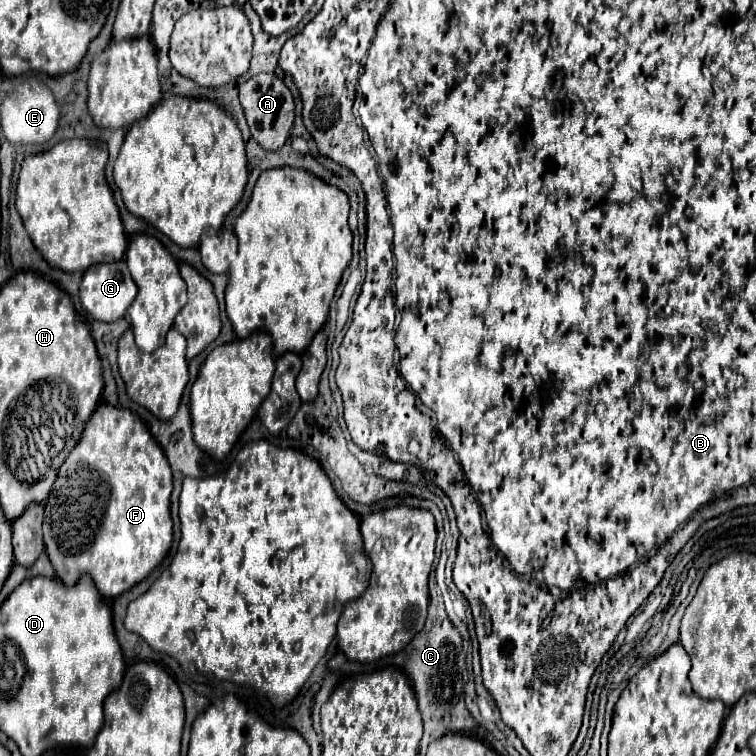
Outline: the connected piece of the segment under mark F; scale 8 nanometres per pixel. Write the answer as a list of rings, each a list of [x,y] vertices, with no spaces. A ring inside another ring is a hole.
[[[100,403],[94,417],[86,423],[78,445],[58,471],[54,489],[46,499],[42,531],[56,577],[66,585],[74,585],[82,573],[88,573],[106,599],[114,599],[140,583],[172,547],[170,493],[170,465],[148,427],[130,409]]]

